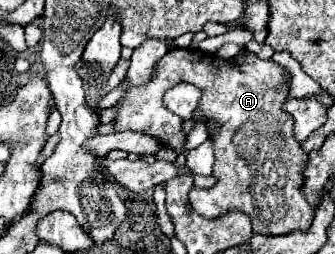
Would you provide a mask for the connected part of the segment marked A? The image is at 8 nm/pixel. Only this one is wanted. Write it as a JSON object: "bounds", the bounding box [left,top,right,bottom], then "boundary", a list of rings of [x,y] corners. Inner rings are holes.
{"bounds":[116,48,314,236],"boundary":[[[174,48],[158,62],[158,70],[146,86],[130,88],[120,98],[120,106],[118,106],[118,114],[116,114],[116,130],[148,132],[148,134],[156,136],[162,144],[180,152],[184,148],[184,140],[186,140],[184,132],[180,130],[182,120],[162,104],[162,96],[170,86],[174,86],[178,82],[196,84],[198,88],[204,90],[198,110],[202,110],[206,120],[220,122],[220,130],[218,130],[218,134],[212,136],[214,156],[216,156],[212,176],[216,176],[218,182],[210,190],[194,188],[194,192],[190,192],[192,208],[198,214],[202,214],[204,218],[216,218],[230,208],[238,208],[252,218],[254,232],[260,232],[260,234],[278,236],[278,234],[288,234],[292,230],[306,230],[314,216],[314,208],[308,204],[308,200],[302,192],[302,180],[304,180],[302,168],[306,168],[308,152],[302,152],[302,142],[294,140],[294,118],[288,112],[284,112],[284,102],[288,100],[288,94],[290,94],[290,84],[286,82],[286,74],[288,74],[288,70],[282,68],[280,64],[276,64],[272,58],[262,60],[256,54],[248,54],[246,62],[242,66],[238,66],[230,60],[220,60],[216,56],[212,58],[212,54],[206,54],[200,50],[196,52],[196,50],[188,50],[188,48]]]}

